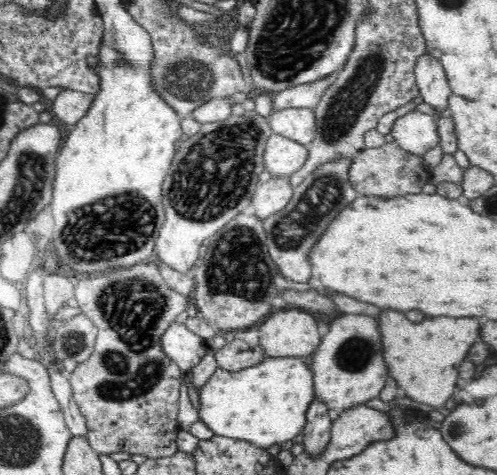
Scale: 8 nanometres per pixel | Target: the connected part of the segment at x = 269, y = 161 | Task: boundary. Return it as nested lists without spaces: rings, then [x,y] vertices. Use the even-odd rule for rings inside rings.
[[[273,132],[266,140],[263,161],[266,170],[274,177],[290,178],[292,174],[298,172],[299,167],[306,162],[308,149],[300,142],[282,137]]]

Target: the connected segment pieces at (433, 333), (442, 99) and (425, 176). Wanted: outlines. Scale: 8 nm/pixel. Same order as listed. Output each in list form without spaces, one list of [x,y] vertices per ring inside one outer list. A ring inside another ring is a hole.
[[[381,309],[379,328],[382,334],[384,363],[388,367],[388,375],[397,382],[398,388],[404,390],[406,397],[418,402],[442,408],[454,394],[456,384],[461,384],[458,368],[465,360],[470,348],[481,338],[480,322],[476,318],[450,318],[449,316],[427,317],[418,323],[410,320],[405,313],[394,309]]]
[[[428,52],[418,56],[418,62],[414,66],[414,75],[416,75],[419,94],[423,102],[433,106],[434,110],[438,110],[438,116],[442,116],[442,112],[449,114],[448,96],[452,92],[440,61]]]
[[[395,141],[384,142],[378,148],[362,149],[352,160],[348,177],[359,194],[382,195],[385,198],[404,194],[420,194],[425,183],[431,181],[431,170],[425,166],[423,157],[406,152]]]

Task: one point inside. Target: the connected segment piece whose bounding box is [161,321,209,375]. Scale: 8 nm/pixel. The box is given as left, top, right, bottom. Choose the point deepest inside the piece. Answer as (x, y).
(186, 349)

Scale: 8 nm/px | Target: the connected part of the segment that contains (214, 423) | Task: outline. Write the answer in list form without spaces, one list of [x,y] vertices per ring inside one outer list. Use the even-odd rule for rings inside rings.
[[[265,357],[257,366],[239,372],[226,372],[220,368],[202,384],[200,392],[200,419],[215,435],[252,442],[258,447],[280,446],[304,430],[306,413],[315,398],[314,379],[310,368],[302,357]]]

